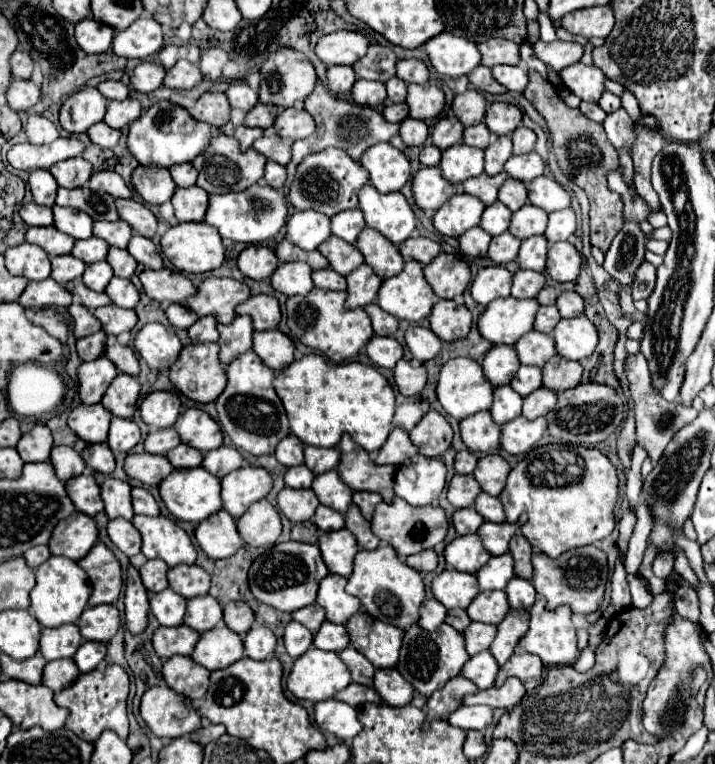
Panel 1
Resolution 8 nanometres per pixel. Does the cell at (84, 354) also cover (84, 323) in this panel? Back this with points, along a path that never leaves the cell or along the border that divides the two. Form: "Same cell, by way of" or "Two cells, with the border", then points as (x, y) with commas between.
Two cells, with the border (77, 339), (86, 338), (87, 336), (91, 336), (91, 334), (96, 334), (97, 332), (101, 331)

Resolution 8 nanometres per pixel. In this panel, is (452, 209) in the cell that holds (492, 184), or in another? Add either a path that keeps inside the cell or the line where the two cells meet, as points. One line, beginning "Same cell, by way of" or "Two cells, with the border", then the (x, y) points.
Two cells, with the border (462, 191), (471, 194), (471, 196), (476, 196), (486, 207)

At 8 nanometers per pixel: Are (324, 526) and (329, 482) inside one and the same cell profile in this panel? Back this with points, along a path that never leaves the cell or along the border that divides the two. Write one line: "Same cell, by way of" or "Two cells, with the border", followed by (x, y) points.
Two cells, with the border (320, 505), (329, 506), (329, 508), (333, 508), (333, 510), (337, 510), (337, 512), (344, 514)

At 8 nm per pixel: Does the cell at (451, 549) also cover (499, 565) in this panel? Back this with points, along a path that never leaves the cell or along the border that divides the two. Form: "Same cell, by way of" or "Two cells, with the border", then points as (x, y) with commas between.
Two cells, with the border (476, 574), (491, 559), (491, 556)

